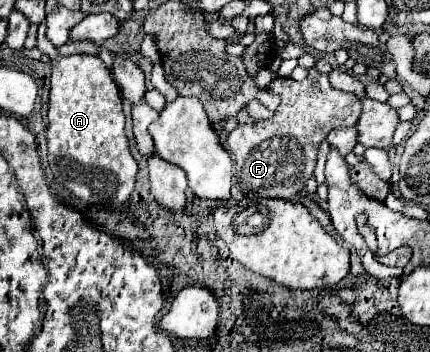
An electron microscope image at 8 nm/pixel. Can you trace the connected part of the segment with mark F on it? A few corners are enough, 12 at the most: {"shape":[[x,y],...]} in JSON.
{"shape":[[309,68],[277,78],[271,120],[225,142],[249,198],[301,192],[319,144],[361,102]]}

